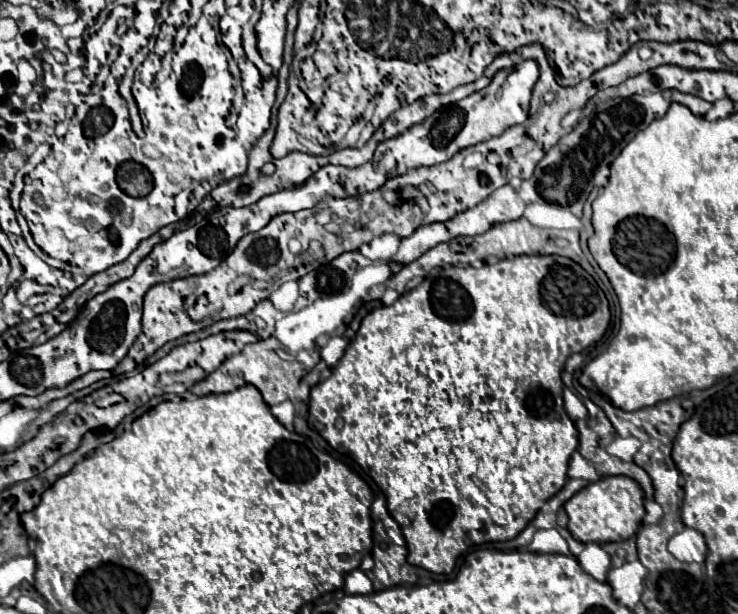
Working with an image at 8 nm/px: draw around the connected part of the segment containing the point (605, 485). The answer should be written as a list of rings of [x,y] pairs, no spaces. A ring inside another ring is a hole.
[[[602,477],[596,483],[588,483],[572,499],[566,501],[564,509],[568,513],[568,531],[572,533],[572,537],[576,537],[582,543],[610,543],[610,541],[630,539],[640,529],[644,513],[646,513],[644,511],[644,491],[630,477]]]

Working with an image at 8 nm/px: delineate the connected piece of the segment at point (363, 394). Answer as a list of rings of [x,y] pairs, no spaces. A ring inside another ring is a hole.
[[[518,255],[518,257],[512,257],[512,259],[502,259],[502,261],[498,261],[496,265],[482,265],[482,267],[478,267],[478,269],[476,269],[476,267],[442,267],[442,269],[430,273],[428,277],[424,277],[422,285],[418,285],[416,289],[404,293],[394,305],[390,305],[390,307],[378,307],[378,309],[374,309],[372,313],[368,313],[368,315],[364,317],[364,321],[360,323],[360,329],[358,329],[356,337],[352,339],[350,347],[346,349],[344,357],[342,357],[342,359],[338,361],[338,365],[332,369],[332,375],[330,375],[326,381],[318,383],[318,385],[312,389],[312,393],[310,393],[307,423],[309,427],[314,427],[336,451],[338,451],[338,447],[344,449],[344,453],[346,453],[348,457],[352,457],[352,459],[364,469],[364,473],[368,473],[368,475],[376,481],[376,485],[384,491],[386,501],[388,501],[388,511],[390,511],[390,515],[396,519],[396,523],[400,525],[402,535],[404,535],[404,539],[406,539],[408,563],[410,563],[410,565],[416,565],[416,567],[422,567],[422,569],[428,569],[428,571],[432,571],[432,573],[452,573],[452,569],[454,569],[454,565],[456,565],[456,559],[458,559],[466,549],[470,549],[470,547],[474,547],[474,545],[488,543],[488,541],[506,541],[506,539],[516,537],[516,533],[520,533],[520,531],[534,519],[534,515],[538,513],[538,509],[540,509],[550,497],[554,497],[554,495],[564,487],[566,477],[568,477],[570,455],[576,451],[580,439],[578,439],[578,431],[576,431],[572,419],[570,419],[568,413],[564,411],[564,399],[562,399],[562,387],[564,387],[564,385],[562,385],[560,373],[562,373],[562,369],[564,369],[566,359],[568,359],[574,351],[576,351],[576,353],[582,353],[582,351],[584,351],[586,347],[590,347],[592,343],[598,343],[598,341],[604,337],[608,325],[610,325],[610,305],[608,305],[608,299],[606,299],[604,291],[596,285],[596,281],[594,281],[578,263],[574,263],[574,261],[568,259],[568,257],[560,257],[560,255],[550,255],[550,257],[544,257],[544,255]]]

